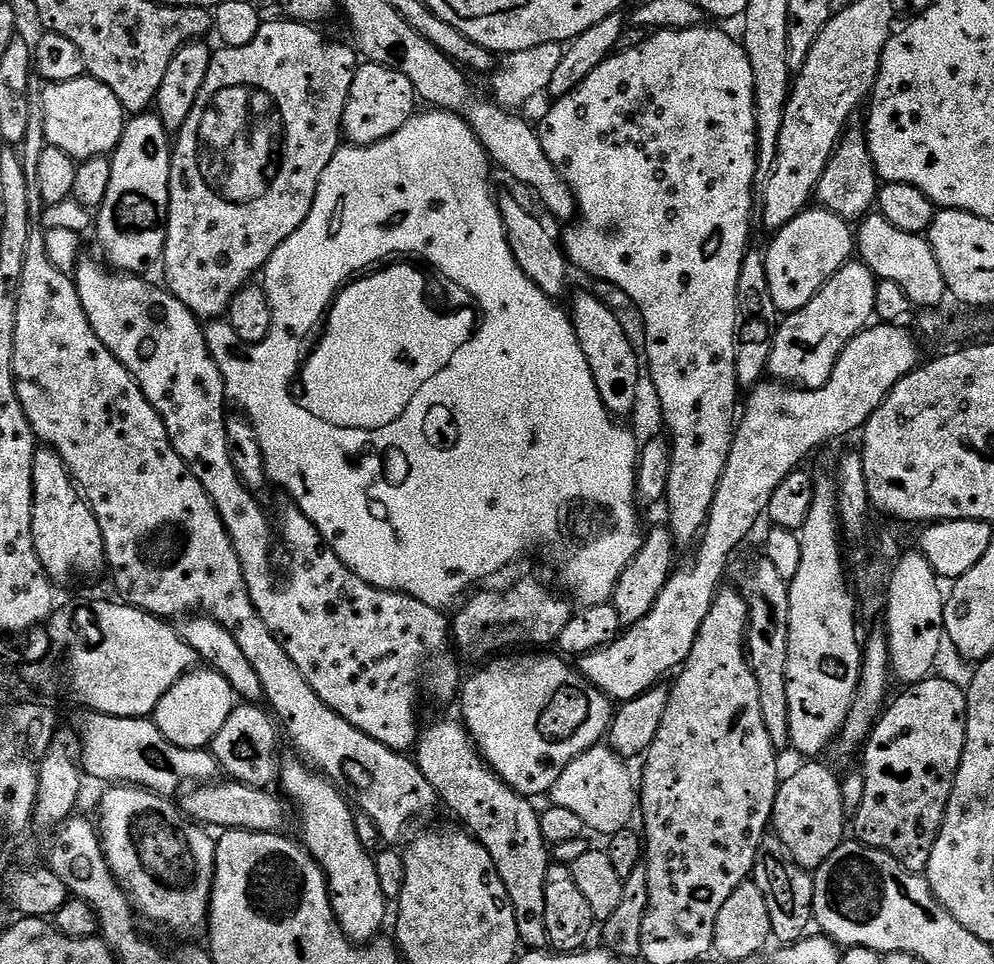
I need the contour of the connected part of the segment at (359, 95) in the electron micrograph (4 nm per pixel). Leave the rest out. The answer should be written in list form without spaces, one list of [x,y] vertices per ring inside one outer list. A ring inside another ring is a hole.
[[[361,63],[356,69],[354,86],[350,86],[350,94],[346,98],[344,126],[342,136],[349,145],[363,146],[377,144],[390,138],[417,111],[418,97],[414,86],[398,70],[390,70],[386,66]]]

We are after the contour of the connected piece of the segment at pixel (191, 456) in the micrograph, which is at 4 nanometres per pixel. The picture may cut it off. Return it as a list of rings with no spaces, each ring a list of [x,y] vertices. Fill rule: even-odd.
[[[81,259],[77,263],[74,273],[78,298],[82,298],[86,318],[90,318],[90,326],[94,330],[94,334],[98,334],[98,338],[104,343],[106,350],[110,350],[110,354],[114,354],[114,358],[118,358],[118,362],[122,362],[122,366],[126,366],[126,370],[138,382],[146,402],[150,402],[150,406],[154,406],[154,410],[158,410],[174,450],[178,450],[182,462],[186,462],[186,466],[192,471],[194,478],[198,478],[198,482],[202,482],[206,494],[210,494],[210,498],[230,534],[232,545],[238,554],[238,562],[242,562],[242,574],[246,578],[246,590],[250,594],[250,602],[254,602],[254,610],[258,610],[262,622],[266,622],[266,626],[270,626],[270,630],[274,634],[274,638],[278,638],[282,650],[286,650],[286,654],[290,654],[290,662],[294,662],[294,666],[298,666],[298,670],[302,674],[302,678],[306,678],[310,690],[314,690],[314,694],[318,694],[318,698],[322,698],[322,702],[326,702],[326,706],[330,706],[330,710],[334,710],[342,718],[346,718],[346,722],[350,722],[350,726],[362,730],[362,734],[370,734],[370,738],[374,738],[374,742],[382,742],[382,746],[395,752],[411,753],[415,749],[422,731],[420,691],[428,684],[430,695],[437,696],[440,700],[452,701],[457,699],[458,693],[461,691],[462,675],[460,676],[459,664],[461,661],[454,651],[449,617],[439,608],[426,606],[426,602],[418,602],[418,598],[407,596],[401,592],[388,592],[384,588],[375,588],[373,584],[367,584],[362,578],[358,578],[358,574],[351,572],[338,558],[338,554],[334,554],[334,550],[325,542],[320,531],[310,522],[310,518],[306,518],[306,514],[302,514],[300,509],[295,506],[288,506],[284,512],[284,548],[288,551],[288,577],[284,581],[276,580],[276,568],[272,565],[272,524],[268,521],[263,506],[252,497],[255,496],[253,489],[248,488],[240,481],[230,462],[230,450],[226,446],[228,416],[226,411],[224,412],[224,404],[226,405],[224,379],[208,349],[201,321],[196,319],[196,315],[190,309],[182,306],[182,302],[178,302],[178,298],[174,298],[167,287],[161,286],[159,283],[157,283],[158,285],[151,284],[150,281],[143,280],[145,277],[140,274],[121,274],[109,267],[107,263],[97,260]]]

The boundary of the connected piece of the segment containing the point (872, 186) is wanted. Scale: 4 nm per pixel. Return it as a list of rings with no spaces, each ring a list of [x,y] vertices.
[[[863,131],[845,132],[844,139],[834,150],[820,184],[816,188],[815,199],[827,212],[849,222],[859,222],[877,207],[876,196],[880,192],[881,181],[876,175],[876,167],[868,149],[868,138]]]

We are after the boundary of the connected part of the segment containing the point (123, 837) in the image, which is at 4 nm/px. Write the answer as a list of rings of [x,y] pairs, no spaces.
[[[112,786],[100,800],[98,831],[113,876],[120,881],[137,913],[172,932],[203,929],[212,901],[212,883],[216,873],[216,840],[205,825],[184,815],[167,796],[135,786]]]

